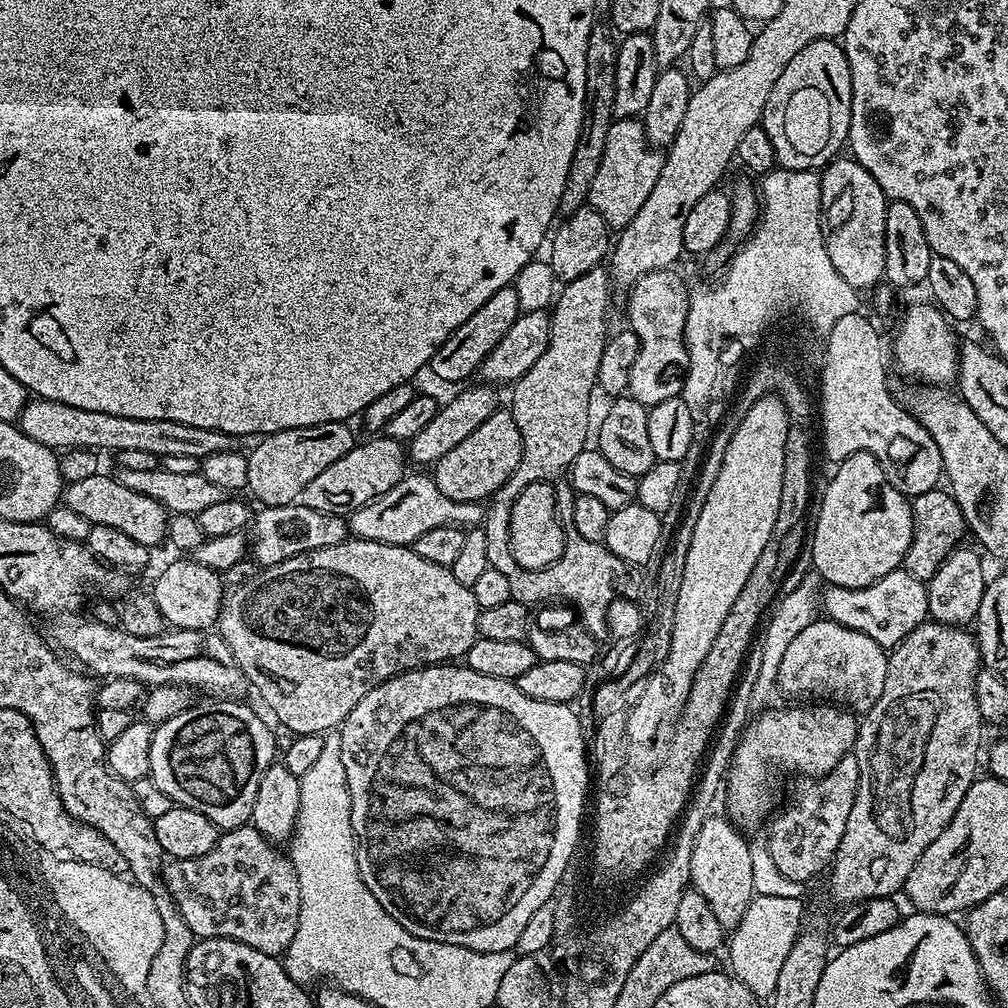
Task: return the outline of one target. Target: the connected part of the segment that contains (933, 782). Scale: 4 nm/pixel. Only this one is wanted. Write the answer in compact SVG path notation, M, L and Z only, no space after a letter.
M925 622L919 624L910 634L906 634L906 638L902 638L902 642L897 644L895 648L891 649L888 657L888 665L886 666L886 686L882 686L882 694L872 703L871 708L863 713L862 719L858 724L858 731L856 734L856 747L854 754L858 758L858 770L860 771L860 781L858 782L858 794L854 798L854 807L850 809L850 819L846 822L846 834L842 834L842 842L838 842L838 850L836 857L832 859L830 865L830 873L832 877L828 880L828 888L832 891L832 896L837 900L837 905L843 906L846 904L853 904L859 900L866 898L882 898L883 896L895 897L897 893L903 889L906 878L910 878L910 870L914 870L914 862L918 862L918 858L922 858L922 854L926 850L926 846L930 846L930 842L934 842L934 838L938 838L938 834L942 834L942 830L946 830L948 823L954 818L954 814L958 810L958 806L962 806L962 798L966 798L966 790L970 790L970 786L978 779L978 772L976 772L976 755L980 752L980 731L986 728L986 723L983 717L980 716L978 702L976 701L976 676L981 671L982 661L980 658L980 646L976 643L975 635L971 631L965 630L963 627L954 624L938 624L935 622Z

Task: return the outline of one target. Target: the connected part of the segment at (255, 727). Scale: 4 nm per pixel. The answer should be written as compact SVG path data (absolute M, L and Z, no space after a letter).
M224 698L221 704L211 708L208 704L197 703L184 712L174 714L174 718L163 720L155 725L150 744L150 770L154 786L171 798L173 805L193 808L221 830L243 828L252 819L254 798L262 782L262 774L277 759L276 740L268 729L268 724L252 708L244 704L235 704L235 699Z

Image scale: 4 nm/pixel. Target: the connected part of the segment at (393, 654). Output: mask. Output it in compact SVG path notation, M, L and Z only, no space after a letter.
M349 538L338 546L326 546L322 550L314 550L306 554L298 554L273 568L260 571L250 582L240 585L227 597L218 621L218 635L230 646L232 657L244 672L244 679L260 691L264 704L276 715L280 724L289 728L289 733L305 736L315 732L327 734L339 729L345 718L382 682L391 676L400 676L403 672L410 672L413 668L422 668L445 662L456 662L467 657L470 646L477 640L476 623L480 613L478 602L474 598L471 588L462 586L458 578L454 578L451 568L443 568L434 562L426 562L426 558L418 558L418 554L411 546L403 544L383 544L373 540Z

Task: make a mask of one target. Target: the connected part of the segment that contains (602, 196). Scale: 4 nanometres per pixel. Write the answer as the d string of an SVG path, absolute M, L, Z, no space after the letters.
M613 119L610 134L606 134L606 150L602 150L598 174L594 174L594 182L590 182L588 204L598 214L602 214L609 229L625 228L630 218L642 210L646 198L650 198L650 190L654 190L654 182L658 182L663 165L661 149L652 147L646 138L643 119Z

